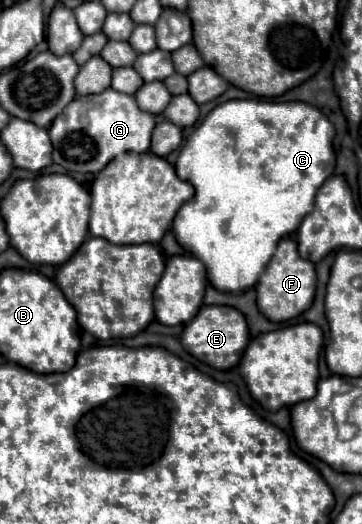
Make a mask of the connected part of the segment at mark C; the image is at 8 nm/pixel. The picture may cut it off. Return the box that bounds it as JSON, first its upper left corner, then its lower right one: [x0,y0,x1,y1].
[173,98,333,294]

